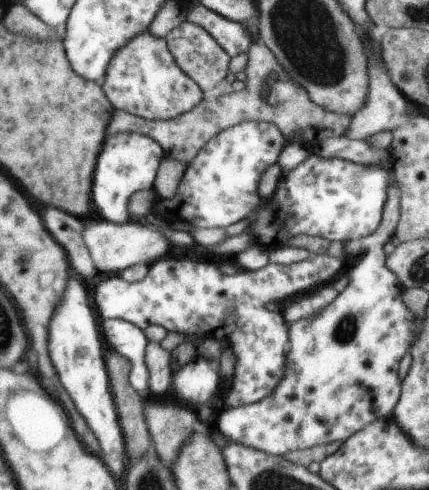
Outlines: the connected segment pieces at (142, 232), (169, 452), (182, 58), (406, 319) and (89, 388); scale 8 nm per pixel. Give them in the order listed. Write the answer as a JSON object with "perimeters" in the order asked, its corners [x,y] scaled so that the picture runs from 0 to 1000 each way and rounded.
{"perimeters":[[[[212,449],[203,453],[203,461],[193,465],[193,494],[203,502],[207,522],[221,539],[221,547],[235,559],[275,561],[284,549],[301,549],[303,543],[319,539],[347,541],[366,527],[375,527],[385,518],[385,510],[394,506],[394,498],[375,478],[357,473],[347,465],[336,465],[319,451],[301,449],[287,457],[266,453],[245,453],[245,449]]],[[[347,820],[343,837],[333,837],[333,849],[345,886],[352,869],[357,918],[361,927],[371,927],[371,935],[380,935],[380,943],[389,943],[385,951],[394,955],[450,884],[450,863],[459,857],[459,845],[399,820]]],[[[436,41],[417,47],[382,73],[387,92],[415,135],[469,180],[471,188],[497,184],[501,176],[522,169],[524,151],[531,149],[536,114],[506,90],[506,84],[457,49]]],[[[916,355],[909,357],[914,371],[909,376],[909,410],[900,412],[895,439],[888,449],[888,459],[879,473],[865,478],[865,486],[851,490],[851,514],[837,522],[832,539],[818,547],[818,551],[804,551],[802,559],[811,565],[809,582],[800,592],[781,602],[781,608],[762,622],[753,633],[746,633],[737,643],[730,643],[711,653],[697,653],[688,661],[678,661],[671,673],[671,698],[669,718],[664,724],[664,747],[655,776],[646,782],[646,788],[629,800],[627,806],[618,806],[606,818],[571,827],[564,831],[520,833],[513,845],[499,851],[497,871],[520,890],[524,902],[543,900],[606,920],[615,924],[655,933],[664,924],[678,924],[685,918],[706,918],[725,914],[758,904],[779,904],[781,900],[800,902],[823,886],[846,878],[851,869],[860,867],[881,855],[897,853],[921,820],[928,820],[925,808],[930,808],[930,771],[925,771],[925,743],[935,735],[935,727],[949,718],[953,702],[958,702],[958,649],[960,637],[944,627],[944,620],[935,614],[935,596],[939,584],[928,576],[925,563],[907,549],[897,537],[897,514],[890,502],[909,490],[918,478],[918,465],[928,447],[928,388],[923,384],[923,369]]],[[[184,571],[166,576],[166,592],[147,600],[138,633],[128,633],[128,657],[119,657],[119,739],[128,739],[128,755],[138,755],[138,780],[166,812],[175,812],[175,829],[184,829],[184,845],[193,845],[203,869],[231,894],[235,935],[259,951],[259,967],[282,967],[287,959],[287,890],[282,869],[273,869],[268,829],[259,812],[259,796],[249,784],[249,761],[235,739],[235,690],[221,657],[221,641],[212,620],[203,616],[203,596]]]]}

